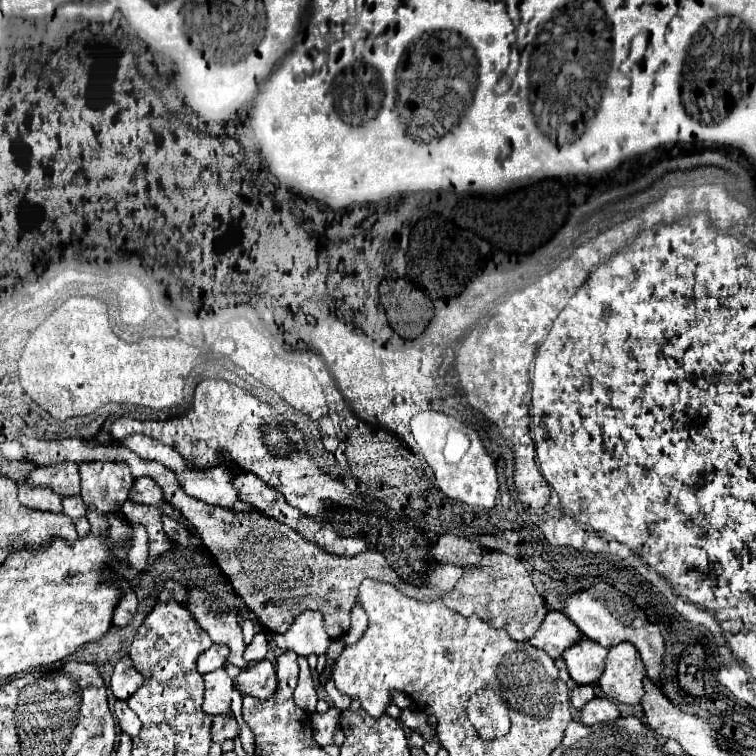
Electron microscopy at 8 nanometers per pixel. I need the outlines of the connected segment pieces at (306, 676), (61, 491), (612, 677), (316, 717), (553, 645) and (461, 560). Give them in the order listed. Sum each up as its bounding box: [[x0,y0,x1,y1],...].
[[295,656,317,712],[29,462,81,496],[599,642,645,704],[311,706,339,746],[529,610,579,658],[431,534,487,568]]

